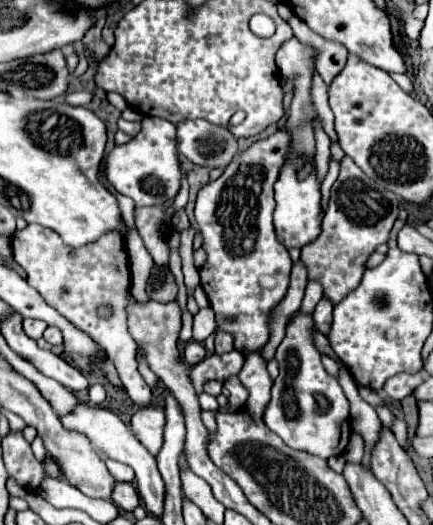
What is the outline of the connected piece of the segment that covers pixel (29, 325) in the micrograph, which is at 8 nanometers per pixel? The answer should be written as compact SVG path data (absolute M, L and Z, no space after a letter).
M24 318L24 332L34 340L42 338L42 332L46 330L46 326L48 326L46 322L40 322L40 320L34 320L34 318Z

